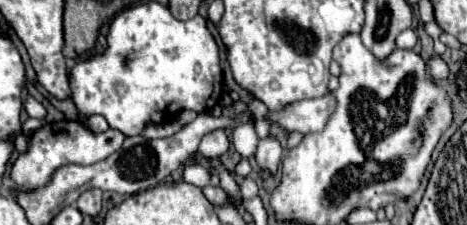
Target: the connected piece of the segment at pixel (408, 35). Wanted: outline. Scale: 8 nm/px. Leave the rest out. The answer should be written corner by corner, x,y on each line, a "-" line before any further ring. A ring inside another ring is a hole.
411,28
406,29
396,38
396,47
399,49
412,49
417,43
417,35

